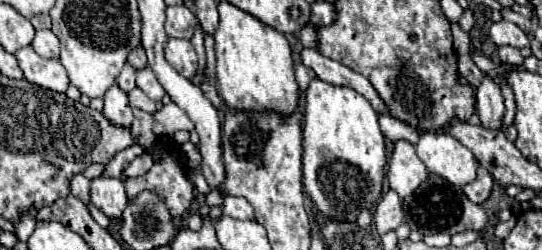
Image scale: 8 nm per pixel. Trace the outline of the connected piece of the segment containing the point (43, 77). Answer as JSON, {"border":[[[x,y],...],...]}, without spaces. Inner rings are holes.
{"border":[[[30,45],[20,49],[16,53],[16,59],[18,59],[18,65],[20,65],[26,81],[40,85],[44,89],[50,89],[50,91],[66,93],[70,81],[68,81],[66,69],[62,67],[60,61],[42,59]]]}

